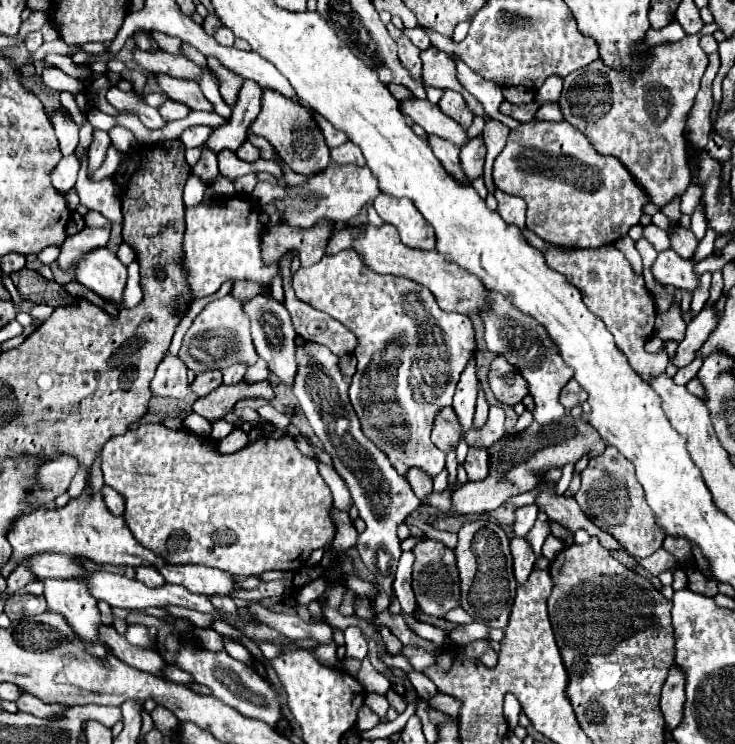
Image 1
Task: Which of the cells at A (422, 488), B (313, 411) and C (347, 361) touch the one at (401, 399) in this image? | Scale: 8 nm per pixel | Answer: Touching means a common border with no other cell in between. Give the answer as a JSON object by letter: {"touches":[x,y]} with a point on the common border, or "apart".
{"A":{"touches":[421,469]},"B":{"touches":[368,436]},"C":{"touches":[356,365]}}

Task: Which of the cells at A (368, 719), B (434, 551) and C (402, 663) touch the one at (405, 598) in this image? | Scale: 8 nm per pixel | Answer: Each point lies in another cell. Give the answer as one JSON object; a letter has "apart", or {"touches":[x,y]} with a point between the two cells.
{"A":"apart","B":{"touches":[411,581]},"C":"apart"}

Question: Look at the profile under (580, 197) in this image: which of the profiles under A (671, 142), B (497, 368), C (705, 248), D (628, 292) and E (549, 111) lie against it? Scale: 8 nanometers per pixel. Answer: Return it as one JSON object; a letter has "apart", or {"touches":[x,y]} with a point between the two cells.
{"A":{"touches":[609,155]},"B":"apart","C":"apart","D":{"touches":[592,247]},"E":{"touches":[549,120]}}

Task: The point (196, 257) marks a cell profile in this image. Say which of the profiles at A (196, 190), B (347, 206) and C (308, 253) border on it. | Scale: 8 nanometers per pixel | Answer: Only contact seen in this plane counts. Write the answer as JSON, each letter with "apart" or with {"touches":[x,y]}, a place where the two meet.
{"A":{"touches":[194,204]},"B":{"touches":[260,218]},"C":{"touches":[260,250]}}

